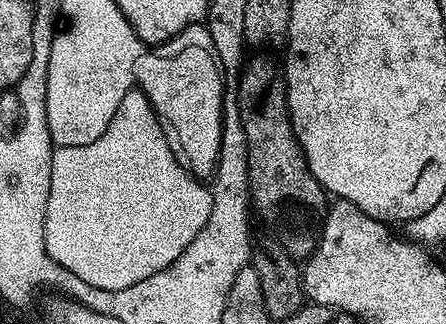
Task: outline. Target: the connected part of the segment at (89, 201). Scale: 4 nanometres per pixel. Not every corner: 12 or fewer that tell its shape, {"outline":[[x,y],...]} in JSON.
{"outline":[[129,89],[57,147],[45,256],[123,291],[183,255],[210,186]]}

